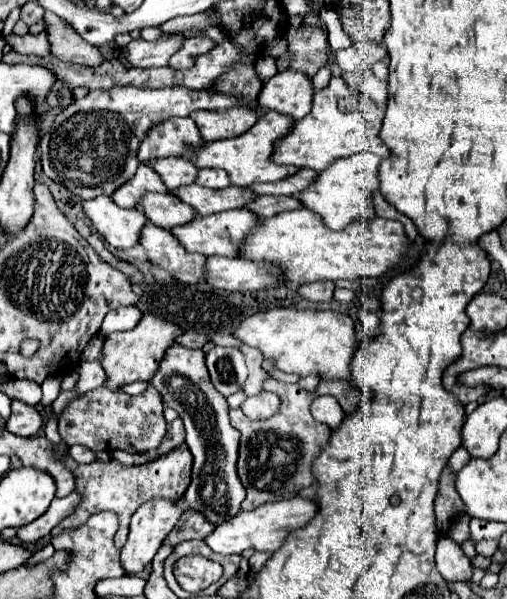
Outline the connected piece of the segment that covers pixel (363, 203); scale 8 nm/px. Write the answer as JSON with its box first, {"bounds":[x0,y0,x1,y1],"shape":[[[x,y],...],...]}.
{"bounds":[298,153,380,229],"shape":[[[358,153],[346,159],[334,161],[328,169],[320,173],[316,183],[312,183],[306,191],[298,195],[302,205],[314,213],[318,213],[330,229],[346,229],[346,225],[362,219],[376,219],[374,209],[374,193],[378,191],[378,167],[380,157],[374,153]]]}

